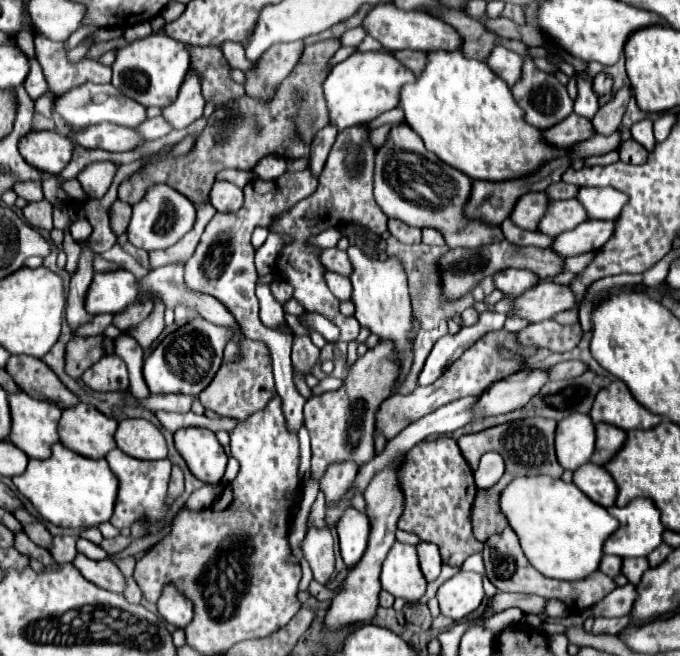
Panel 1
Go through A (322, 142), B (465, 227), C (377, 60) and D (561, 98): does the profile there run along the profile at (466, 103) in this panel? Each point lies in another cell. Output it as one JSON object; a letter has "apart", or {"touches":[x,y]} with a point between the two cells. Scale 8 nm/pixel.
{"A":"apart","B":{"touches":[435,154]},"C":{"touches":[402,87]},"D":{"touches":[523,111]}}

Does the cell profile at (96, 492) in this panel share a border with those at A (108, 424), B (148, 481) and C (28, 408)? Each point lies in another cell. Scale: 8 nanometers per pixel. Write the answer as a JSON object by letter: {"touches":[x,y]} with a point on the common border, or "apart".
{"A":{"touches":[79,453]},"B":{"touches":[118,486]},"C":{"touches":[48,457]}}

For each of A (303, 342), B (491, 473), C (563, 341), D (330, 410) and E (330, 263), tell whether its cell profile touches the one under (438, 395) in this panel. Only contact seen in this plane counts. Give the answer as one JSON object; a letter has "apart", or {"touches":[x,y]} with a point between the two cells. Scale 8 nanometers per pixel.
{"A":"apart","B":"apart","C":{"touches":[516,342]},"D":{"touches":[376,411]},"E":"apart"}

